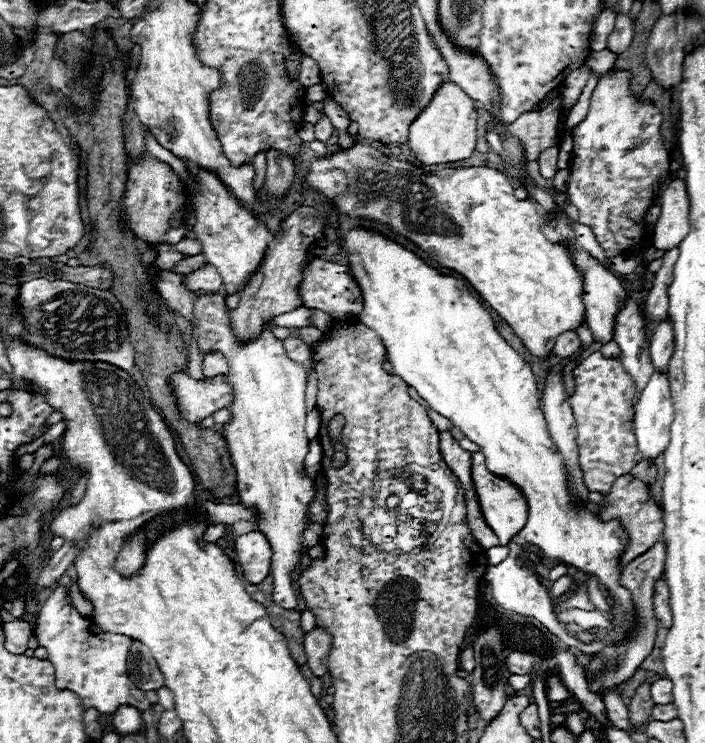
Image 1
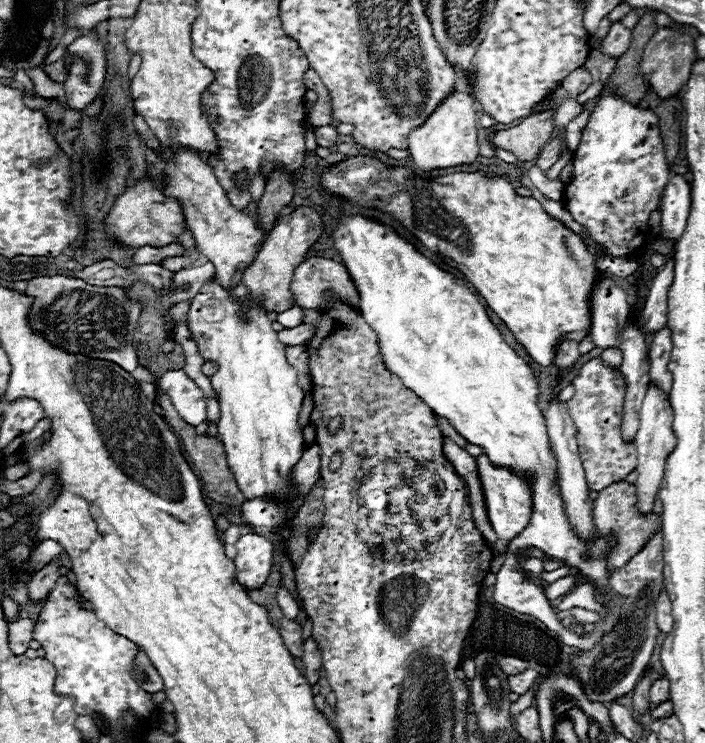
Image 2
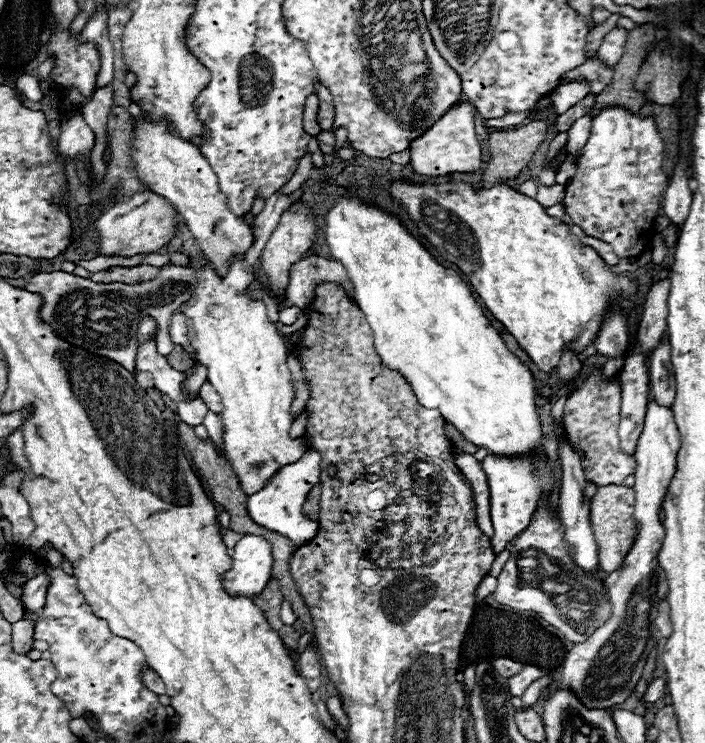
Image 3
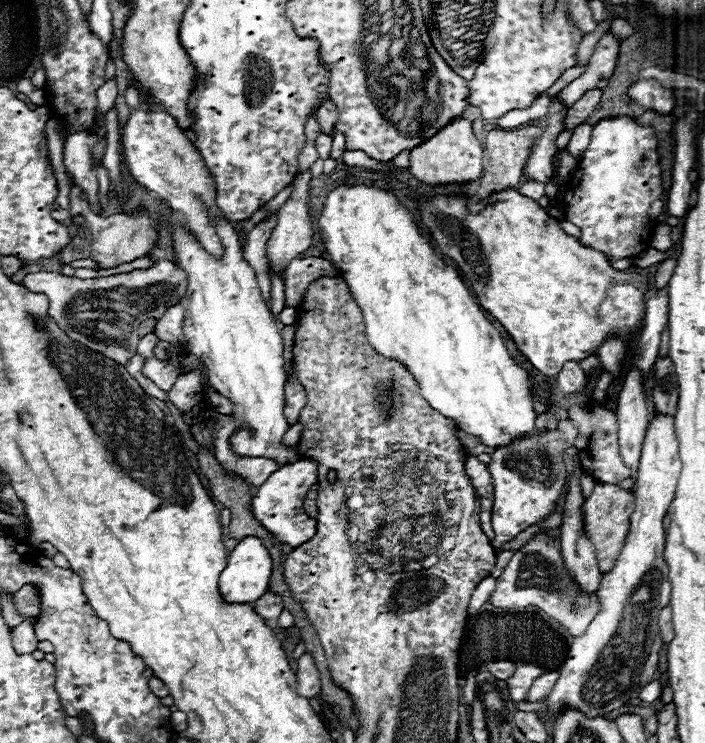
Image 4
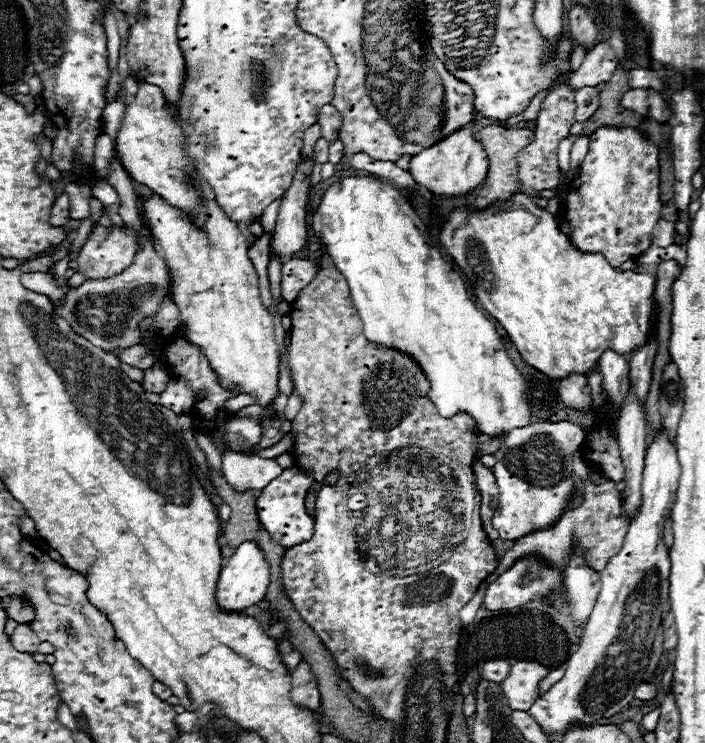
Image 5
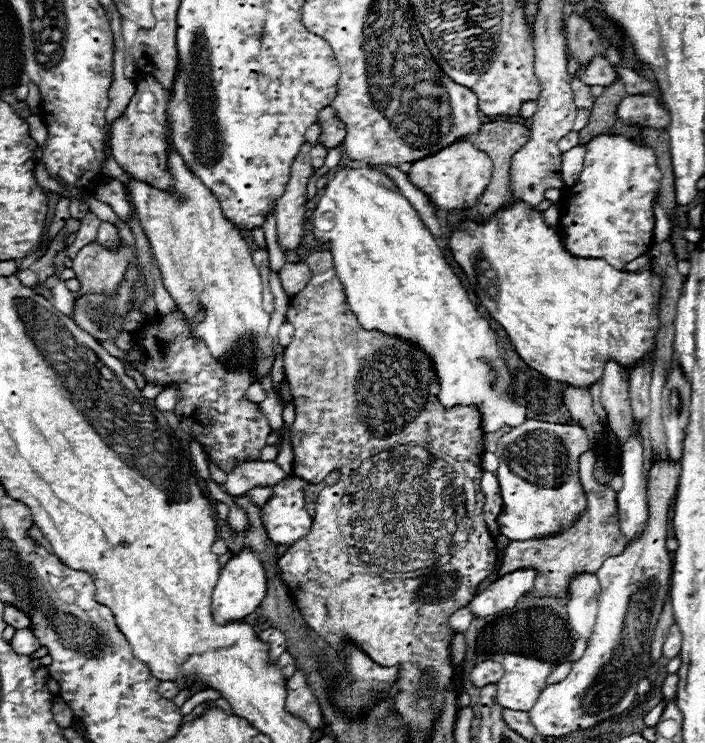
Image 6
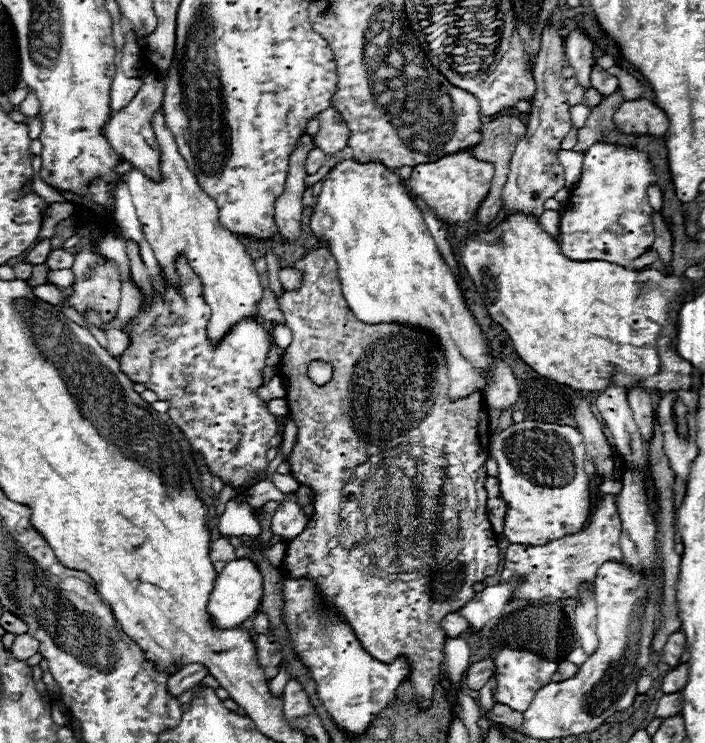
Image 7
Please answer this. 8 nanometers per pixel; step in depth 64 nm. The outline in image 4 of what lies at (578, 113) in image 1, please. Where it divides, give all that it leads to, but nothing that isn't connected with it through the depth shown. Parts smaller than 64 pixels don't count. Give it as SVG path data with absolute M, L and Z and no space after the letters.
M588 122L580 124L580 126L574 130L574 134L572 134L570 142L568 142L568 152L570 152L574 158L580 158L580 156L584 154L584 150L588 148L590 132L592 132L592 126L590 126Z

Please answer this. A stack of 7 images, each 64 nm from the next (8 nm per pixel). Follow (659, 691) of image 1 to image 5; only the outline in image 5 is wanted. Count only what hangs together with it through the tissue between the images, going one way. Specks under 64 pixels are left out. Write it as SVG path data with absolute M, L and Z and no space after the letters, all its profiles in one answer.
M640 682L636 688L636 698L640 700L652 700L656 696L656 686L648 684L648 682Z

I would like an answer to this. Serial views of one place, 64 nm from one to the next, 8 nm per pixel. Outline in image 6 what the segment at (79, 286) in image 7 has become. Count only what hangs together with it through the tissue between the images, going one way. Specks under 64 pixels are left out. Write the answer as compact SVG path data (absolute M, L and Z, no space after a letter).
M98 242L84 246L72 260L72 270L80 280L78 296L82 294L116 294L116 288L122 282L124 270L130 260L130 250L126 246L120 252L108 252Z

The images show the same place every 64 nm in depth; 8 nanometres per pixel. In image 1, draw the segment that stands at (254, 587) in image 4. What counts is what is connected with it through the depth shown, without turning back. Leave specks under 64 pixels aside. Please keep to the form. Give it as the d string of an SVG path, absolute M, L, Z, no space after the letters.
M248 532L234 540L242 576L250 584L260 584L272 566L272 546L262 532Z

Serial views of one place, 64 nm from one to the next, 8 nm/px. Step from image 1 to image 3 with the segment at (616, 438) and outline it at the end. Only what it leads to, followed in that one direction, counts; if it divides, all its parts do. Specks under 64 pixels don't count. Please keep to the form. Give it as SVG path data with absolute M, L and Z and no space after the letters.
M600 372L584 380L578 390L566 400L564 426L572 444L582 454L584 476L596 486L622 484L626 476L634 474L634 456L624 456L618 450L618 418L620 418L620 382L616 378L604 382Z

